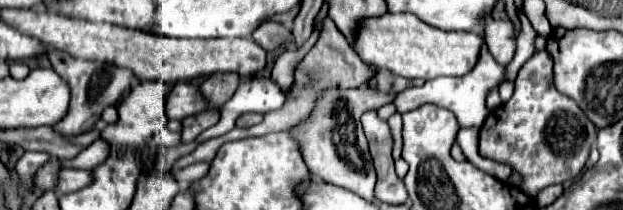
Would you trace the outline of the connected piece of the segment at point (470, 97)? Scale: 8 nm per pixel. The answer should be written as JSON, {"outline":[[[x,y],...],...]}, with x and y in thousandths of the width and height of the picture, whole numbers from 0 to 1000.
{"outline":[[[787,248],[774,257],[774,295],[767,295],[767,314],[742,362],[742,371],[697,371],[690,390],[684,390],[681,410],[674,419],[658,419],[658,429],[648,429],[648,438],[639,438],[632,457],[632,505],[636,505],[636,533],[648,543],[655,524],[665,524],[671,505],[677,505],[681,486],[690,486],[690,495],[703,495],[709,514],[719,514],[722,533],[732,543],[735,581],[742,610],[770,610],[783,552],[783,505],[780,505],[780,457],[783,457],[783,429],[793,429],[799,419],[806,390],[815,381],[815,343],[812,343],[812,314],[799,305]]]}

